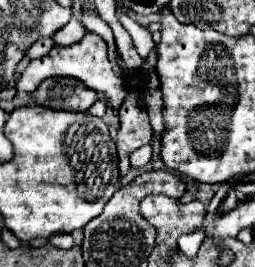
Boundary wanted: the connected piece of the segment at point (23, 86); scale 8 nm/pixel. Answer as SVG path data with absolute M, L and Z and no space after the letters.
M87 33L81 41L69 45L69 47L53 47L45 57L33 59L33 61L29 63L29 67L21 73L19 83L17 83L17 91L31 93L31 91L35 91L35 87L39 87L39 83L41 83L43 79L55 77L55 75L77 77L79 81L85 83L85 87L89 87L89 89L93 89L93 91L97 91L97 93L103 93L107 105L111 105L115 111L117 111L119 105L123 103L127 89L141 85L141 73L139 73L139 71L137 71L133 77L127 77L125 81L115 75L115 71L111 69L109 59L107 59L107 45L105 45L105 41L103 41L99 35L95 35L95 33Z

